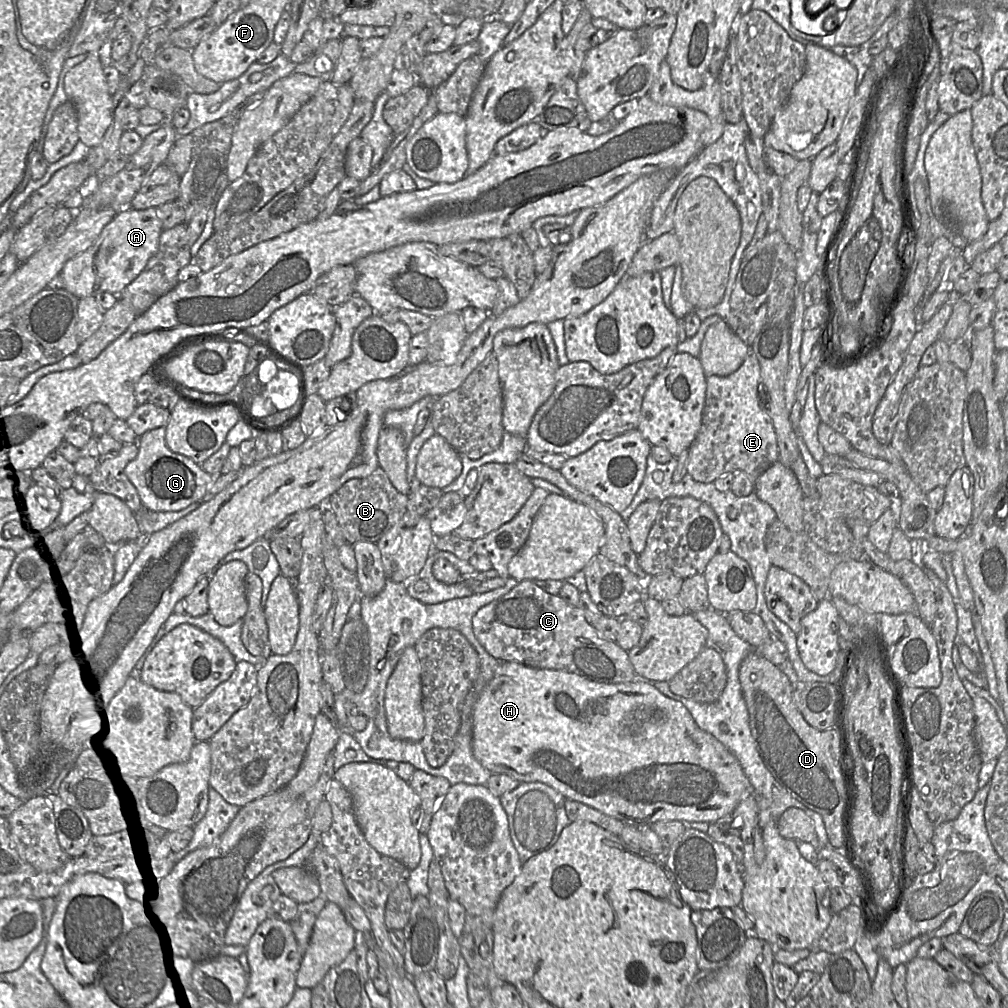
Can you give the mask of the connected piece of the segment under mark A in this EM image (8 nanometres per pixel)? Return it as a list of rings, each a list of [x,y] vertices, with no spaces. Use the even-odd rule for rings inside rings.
[[[124,207],[103,228],[93,245],[65,263],[59,274],[64,288],[78,299],[94,296],[98,292],[119,295],[157,252],[162,231],[162,222],[155,207],[143,210]]]

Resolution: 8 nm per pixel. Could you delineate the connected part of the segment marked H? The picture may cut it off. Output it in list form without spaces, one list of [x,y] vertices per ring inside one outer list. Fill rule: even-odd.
[[[514,661],[501,662],[474,704],[472,751],[479,763],[492,774],[505,774],[520,783],[542,782],[554,788],[565,799],[581,802],[625,825],[649,827],[660,820],[714,823],[717,819],[731,814],[742,799],[753,795],[753,788],[736,757],[714,736],[701,730],[681,702],[665,696],[653,684],[642,681],[594,682],[568,671],[534,668]]]

